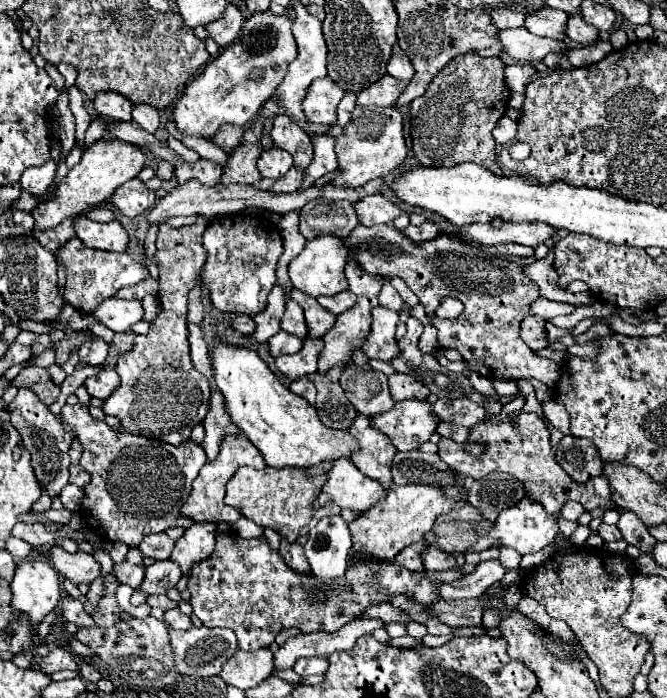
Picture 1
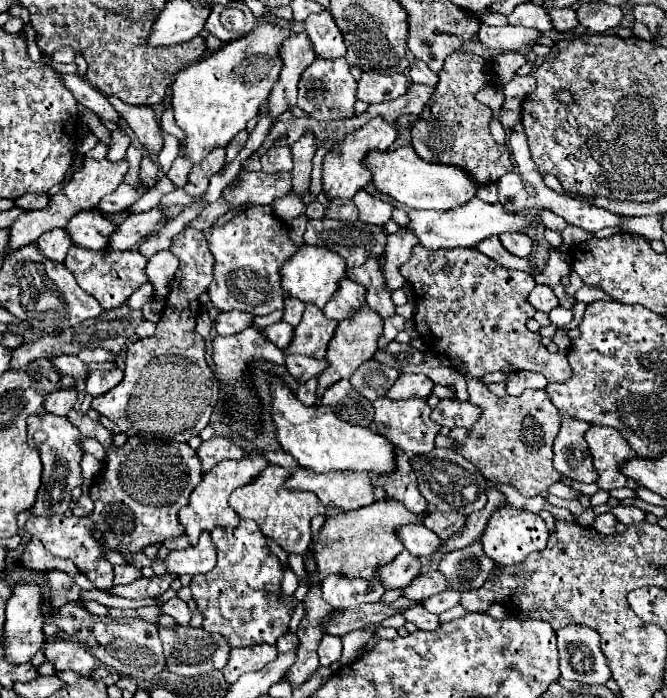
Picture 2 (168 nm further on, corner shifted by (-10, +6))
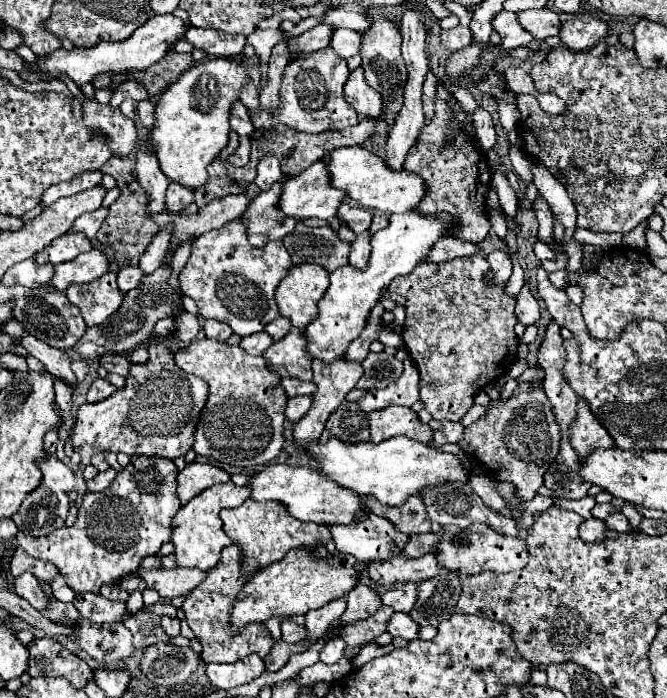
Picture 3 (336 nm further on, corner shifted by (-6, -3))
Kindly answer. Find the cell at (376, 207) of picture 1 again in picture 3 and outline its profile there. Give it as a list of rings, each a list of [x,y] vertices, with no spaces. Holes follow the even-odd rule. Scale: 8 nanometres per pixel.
[[[344,201],[338,209],[338,219],[346,221],[346,225],[350,225],[350,229],[360,235],[364,231],[370,229],[370,223],[372,223],[372,213],[358,207],[358,205],[352,205],[348,201]]]

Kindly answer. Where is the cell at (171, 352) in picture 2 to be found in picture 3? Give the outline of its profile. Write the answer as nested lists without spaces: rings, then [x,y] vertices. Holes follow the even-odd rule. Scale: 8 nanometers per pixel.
[[[150,337],[148,353],[150,357],[146,363],[130,365],[130,375],[126,377],[124,389],[116,391],[112,397],[100,403],[86,403],[78,409],[72,447],[82,457],[84,465],[90,463],[90,457],[94,453],[104,453],[104,451],[114,451],[114,453],[122,451],[128,455],[162,455],[168,459],[176,459],[180,455],[186,455],[186,451],[192,447],[192,437],[196,435],[196,421],[208,399],[208,385],[196,375],[184,373],[176,365],[174,351],[168,345],[168,337]]]

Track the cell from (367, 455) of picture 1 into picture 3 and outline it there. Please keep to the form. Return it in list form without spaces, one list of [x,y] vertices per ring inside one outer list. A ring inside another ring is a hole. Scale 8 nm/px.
[[[411,496],[402,507],[384,507],[375,498],[368,498],[366,506],[372,509],[372,513],[380,517],[388,517],[388,521],[394,523],[394,527],[402,533],[428,533],[432,531],[432,521],[428,517],[426,506],[419,496]]]

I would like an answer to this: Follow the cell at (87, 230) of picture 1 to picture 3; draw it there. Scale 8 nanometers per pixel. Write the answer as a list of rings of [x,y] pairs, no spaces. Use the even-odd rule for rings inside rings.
[[[66,233],[64,237],[58,237],[56,241],[52,241],[52,245],[48,245],[48,249],[44,249],[42,253],[36,255],[38,263],[62,263],[62,261],[72,261],[76,255],[86,253],[92,249],[92,243],[88,241],[88,237],[84,237],[84,233]]]

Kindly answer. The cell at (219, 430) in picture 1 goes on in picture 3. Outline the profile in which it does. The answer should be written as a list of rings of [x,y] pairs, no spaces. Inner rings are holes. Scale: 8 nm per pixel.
[[[192,461],[188,463],[180,473],[178,473],[178,497],[184,503],[188,503],[192,497],[202,493],[214,483],[226,483],[230,481],[230,473],[224,469],[212,465],[212,463],[198,463]]]

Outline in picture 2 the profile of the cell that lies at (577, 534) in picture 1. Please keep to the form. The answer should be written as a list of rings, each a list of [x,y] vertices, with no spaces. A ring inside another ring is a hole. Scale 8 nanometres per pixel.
[[[602,504],[602,506],[594,506],[594,512],[596,514],[602,514],[602,512],[612,512],[616,516],[616,520],[620,520],[622,524],[640,524],[646,514],[640,510],[640,508],[634,508],[634,506],[608,506],[608,504]]]

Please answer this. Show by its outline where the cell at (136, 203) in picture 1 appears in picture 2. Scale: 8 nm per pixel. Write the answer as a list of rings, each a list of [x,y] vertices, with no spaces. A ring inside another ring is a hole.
[[[120,184],[112,194],[104,196],[104,200],[100,200],[100,204],[96,204],[96,212],[110,216],[110,214],[120,214],[124,212],[128,206],[132,206],[136,202],[136,190],[134,186],[128,184]]]

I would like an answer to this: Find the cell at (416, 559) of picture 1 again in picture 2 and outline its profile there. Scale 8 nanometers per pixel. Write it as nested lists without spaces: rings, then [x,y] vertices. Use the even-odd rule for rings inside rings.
[[[400,552],[392,562],[376,568],[376,580],[384,590],[404,588],[418,574],[418,568],[420,568],[418,558],[408,556],[408,552]]]

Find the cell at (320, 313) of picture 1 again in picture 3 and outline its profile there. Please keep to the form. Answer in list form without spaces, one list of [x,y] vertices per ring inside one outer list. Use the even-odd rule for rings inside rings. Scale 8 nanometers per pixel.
[[[292,327],[290,333],[272,343],[266,351],[264,357],[270,363],[270,369],[278,371],[282,377],[298,377],[304,381],[312,381],[312,359],[308,353],[304,353],[304,329]]]

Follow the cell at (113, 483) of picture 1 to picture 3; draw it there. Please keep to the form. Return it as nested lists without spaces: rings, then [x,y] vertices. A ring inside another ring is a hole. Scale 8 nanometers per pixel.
[[[132,457],[106,491],[84,495],[72,527],[62,527],[44,537],[18,533],[16,539],[30,555],[54,563],[74,591],[98,593],[102,583],[114,583],[136,571],[146,555],[156,555],[170,541],[172,519],[180,511],[176,475],[178,469],[172,459]]]

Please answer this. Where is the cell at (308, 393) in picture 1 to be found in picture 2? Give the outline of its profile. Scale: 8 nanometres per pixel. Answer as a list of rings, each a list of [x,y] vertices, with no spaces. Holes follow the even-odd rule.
[[[310,380],[308,384],[300,384],[300,388],[296,390],[296,398],[304,404],[304,406],[312,406],[316,400],[316,380]]]

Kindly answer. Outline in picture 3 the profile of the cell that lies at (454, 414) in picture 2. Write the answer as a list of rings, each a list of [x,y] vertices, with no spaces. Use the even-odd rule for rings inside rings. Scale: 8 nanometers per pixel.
[[[432,419],[428,423],[434,431],[434,445],[444,445],[444,443],[458,443],[460,437],[464,437],[464,425],[460,421],[436,421]]]

